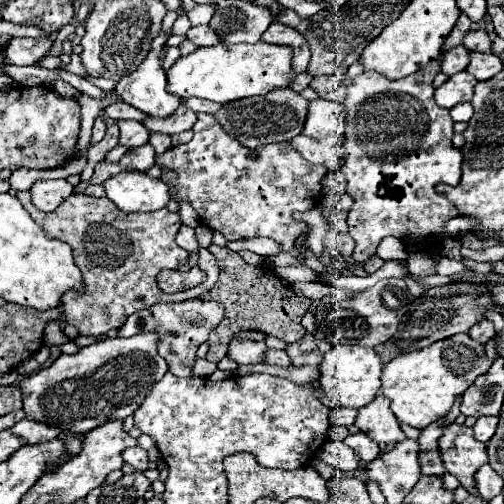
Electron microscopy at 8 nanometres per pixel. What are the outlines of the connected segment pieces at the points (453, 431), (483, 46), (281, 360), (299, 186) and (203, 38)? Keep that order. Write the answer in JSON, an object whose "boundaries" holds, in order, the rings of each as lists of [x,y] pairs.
{"boundaries":[[[[456,423],[446,427],[438,443],[446,471],[452,473],[466,491],[470,491],[472,495],[478,493],[474,483],[474,473],[488,463],[486,445],[474,439],[472,429]]],[[[468,31],[466,35],[464,35],[464,41],[462,41],[462,45],[466,47],[466,49],[470,49],[470,51],[480,51],[480,53],[488,53],[490,51],[490,39],[488,39],[488,35],[486,35],[486,31]]],[[[268,349],[268,351],[264,353],[264,363],[278,365],[278,367],[288,367],[288,365],[290,365],[290,357],[288,357],[286,351],[282,351],[282,349]]],[[[198,113],[192,131],[194,137],[190,143],[172,147],[156,157],[162,169],[178,171],[178,179],[174,181],[176,195],[188,199],[200,221],[220,231],[228,241],[270,237],[282,245],[282,251],[300,257],[302,249],[296,249],[294,243],[306,229],[306,223],[296,219],[296,215],[306,213],[318,203],[320,181],[326,175],[326,167],[306,161],[288,143],[248,149],[230,137],[208,113]]],[[[200,25],[200,27],[192,27],[188,31],[188,39],[198,45],[198,47],[210,47],[210,45],[216,45],[220,43],[220,39],[214,35],[214,31],[208,29],[208,25]]]]}

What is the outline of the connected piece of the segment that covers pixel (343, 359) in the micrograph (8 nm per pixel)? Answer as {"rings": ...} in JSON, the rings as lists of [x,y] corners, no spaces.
{"rings":[[[334,345],[324,361],[318,365],[320,367],[320,387],[324,389],[326,397],[336,401],[338,405],[360,409],[366,403],[372,403],[374,397],[380,391],[380,371],[382,371],[382,359],[376,355],[374,349],[370,347],[360,347],[360,345]]]}

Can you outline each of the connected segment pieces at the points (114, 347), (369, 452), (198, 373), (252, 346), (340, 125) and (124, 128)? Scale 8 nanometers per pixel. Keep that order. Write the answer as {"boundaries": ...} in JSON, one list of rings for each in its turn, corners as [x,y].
{"boundaries":[[[[148,331],[128,339],[108,337],[74,355],[62,353],[50,367],[44,367],[18,383],[26,417],[58,427],[66,435],[86,435],[86,431],[100,427],[102,423],[134,415],[152,387],[168,371],[168,363],[158,355],[158,339],[156,331]]],[[[364,433],[348,435],[348,437],[344,439],[344,443],[346,443],[350,449],[354,449],[354,453],[356,453],[356,455],[360,457],[360,461],[364,461],[364,463],[370,463],[370,461],[376,459],[378,453],[380,453],[378,443],[372,441],[372,439],[370,439],[368,435],[364,435]]],[[[198,359],[198,361],[194,363],[194,367],[192,367],[192,375],[194,375],[194,377],[208,377],[208,375],[212,375],[214,371],[216,371],[216,365],[210,363],[208,359]]],[[[232,339],[228,345],[228,357],[236,363],[260,363],[262,353],[266,351],[266,345],[262,341],[250,341],[250,339]]],[[[316,99],[308,105],[308,117],[304,123],[302,133],[314,139],[324,139],[332,133],[342,135],[346,123],[346,111],[342,105],[334,101]]],[[[120,121],[120,145],[124,147],[138,147],[148,143],[150,131],[140,121]]]]}

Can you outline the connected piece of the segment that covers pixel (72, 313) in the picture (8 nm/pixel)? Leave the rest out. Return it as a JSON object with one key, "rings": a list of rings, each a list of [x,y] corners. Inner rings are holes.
{"rings":[[[18,193],[24,209],[32,215],[32,219],[44,229],[46,237],[64,241],[74,251],[74,263],[82,271],[84,291],[66,291],[62,297],[62,313],[66,323],[74,325],[80,335],[102,335],[108,333],[112,327],[120,329],[130,313],[140,309],[148,309],[156,303],[170,303],[170,301],[186,301],[198,298],[208,291],[219,278],[220,269],[215,257],[208,249],[199,249],[197,266],[206,274],[200,285],[178,291],[178,293],[164,293],[158,287],[158,273],[162,269],[180,269],[188,263],[190,255],[182,247],[174,243],[176,233],[182,225],[178,213],[158,209],[154,213],[124,213],[114,207],[114,203],[106,197],[88,197],[88,195],[70,195],[56,211],[44,213],[36,209],[30,201],[30,193]],[[126,249],[138,249],[134,255]]]}

